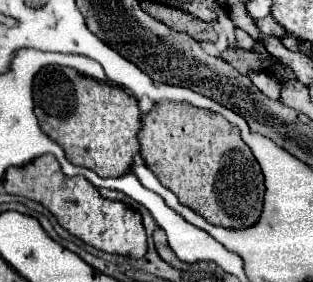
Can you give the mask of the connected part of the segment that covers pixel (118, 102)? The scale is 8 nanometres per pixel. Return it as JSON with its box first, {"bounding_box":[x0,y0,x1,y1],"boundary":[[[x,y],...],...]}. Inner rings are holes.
{"bounding_box":[33,67,141,177],"boundary":[[[45,67],[35,75],[33,81],[33,99],[35,99],[35,115],[39,119],[39,127],[53,141],[57,141],[67,159],[75,165],[83,165],[93,169],[103,177],[119,177],[131,169],[133,155],[139,151],[137,131],[141,127],[141,111],[137,107],[137,99],[119,85],[95,81],[71,67]]]}

